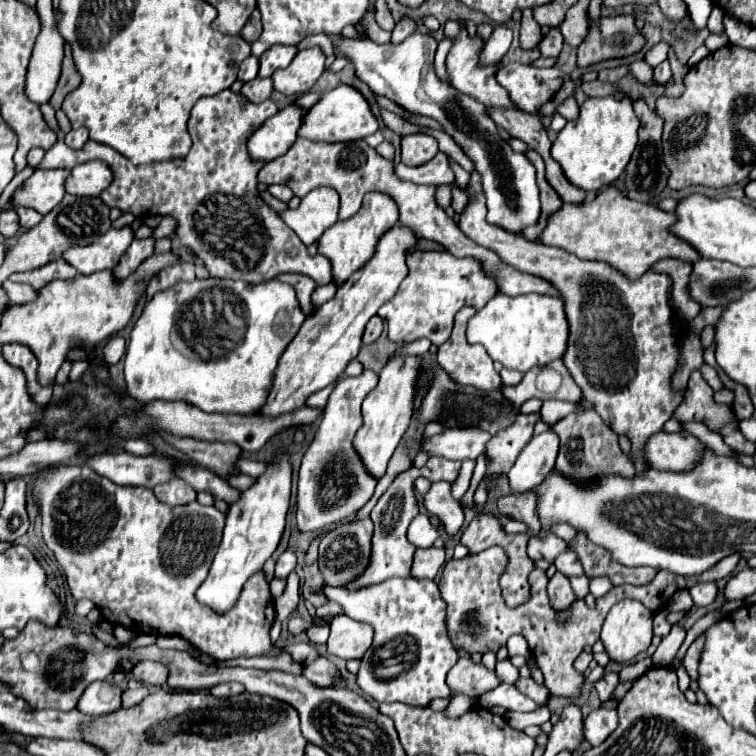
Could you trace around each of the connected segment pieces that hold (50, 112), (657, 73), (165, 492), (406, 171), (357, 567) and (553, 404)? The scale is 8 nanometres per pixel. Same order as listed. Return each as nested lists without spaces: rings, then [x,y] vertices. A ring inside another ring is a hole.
[[[46,103],[40,106],[40,110],[49,127],[54,131],[58,131],[59,125],[55,118],[55,110],[53,107],[49,103]]]
[[[663,61],[659,67],[653,69],[653,79],[655,79],[657,85],[669,83],[669,79],[671,79],[671,65],[669,65],[669,61]]]
[[[171,479],[167,483],[155,485],[153,487],[153,495],[157,497],[157,501],[167,503],[169,507],[187,505],[187,503],[195,501],[195,491],[181,479]]]
[[[437,153],[427,165],[421,165],[421,167],[407,167],[399,163],[395,167],[395,173],[403,181],[423,183],[423,185],[451,185],[455,181],[455,173],[445,153]]]
[[[369,517],[365,519],[351,519],[343,521],[337,527],[333,527],[319,543],[319,569],[323,579],[329,585],[341,585],[357,575],[361,575],[369,563],[371,557],[371,535],[373,535],[373,521]]]
[[[545,401],[541,407],[541,421],[545,421],[549,427],[557,423],[561,417],[569,415],[575,411],[575,403],[565,403],[565,401]]]

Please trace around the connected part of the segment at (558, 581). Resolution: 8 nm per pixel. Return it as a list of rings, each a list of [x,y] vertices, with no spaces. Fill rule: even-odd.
[[[561,573],[553,575],[553,579],[547,585],[547,593],[549,593],[549,603],[557,611],[565,611],[565,609],[569,609],[569,605],[573,605],[573,601],[577,601],[569,579]]]

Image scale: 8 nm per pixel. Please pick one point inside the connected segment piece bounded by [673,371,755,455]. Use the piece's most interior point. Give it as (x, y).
(697, 405)

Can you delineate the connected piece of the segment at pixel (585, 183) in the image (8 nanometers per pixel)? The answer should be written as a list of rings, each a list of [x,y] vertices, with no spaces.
[[[613,95],[587,99],[581,105],[579,119],[569,121],[557,135],[551,147],[551,157],[561,165],[561,171],[571,185],[583,191],[601,191],[603,187],[609,187],[615,179],[619,179],[625,171],[637,145],[637,129],[639,119],[629,97],[625,97],[623,101],[615,99]]]

